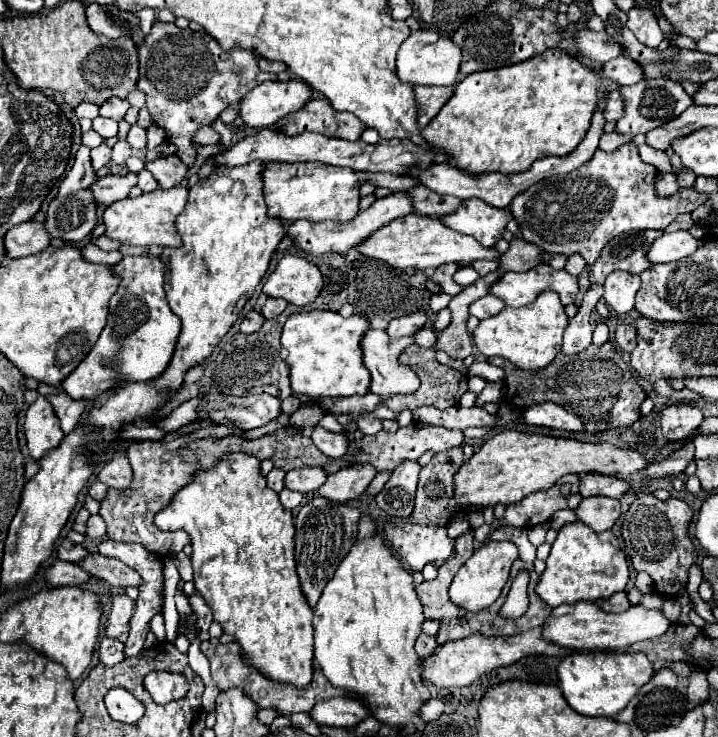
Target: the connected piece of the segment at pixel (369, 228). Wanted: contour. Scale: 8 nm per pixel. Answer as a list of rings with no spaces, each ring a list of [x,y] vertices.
[[[392,192],[390,196],[376,200],[368,210],[358,212],[358,216],[352,218],[350,222],[344,222],[344,224],[338,224],[338,222],[318,222],[316,224],[316,222],[308,222],[308,220],[294,220],[286,234],[292,238],[294,246],[298,250],[302,250],[304,254],[312,254],[312,256],[330,254],[330,252],[342,254],[342,252],[348,252],[350,248],[358,246],[360,242],[364,242],[368,236],[372,236],[376,230],[380,230],[388,222],[392,222],[396,218],[402,218],[402,216],[406,216],[410,212],[412,212],[410,198],[404,192]]]

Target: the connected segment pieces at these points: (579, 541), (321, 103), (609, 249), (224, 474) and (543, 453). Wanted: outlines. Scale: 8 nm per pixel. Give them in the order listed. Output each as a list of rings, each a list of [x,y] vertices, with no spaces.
[[[572,522],[564,524],[558,530],[550,556],[546,558],[546,572],[536,586],[536,594],[540,594],[540,598],[544,598],[544,602],[548,602],[552,608],[568,602],[592,602],[598,598],[610,598],[614,592],[624,590],[628,576],[630,572],[626,554],[620,550],[620,544],[612,530],[598,534],[582,522]]]
[[[326,98],[308,100],[300,110],[280,118],[276,126],[288,136],[296,136],[308,130],[344,140],[358,140],[366,128],[356,116],[334,110]]]
[[[632,230],[620,234],[604,246],[600,258],[590,268],[590,284],[604,284],[608,274],[616,270],[640,274],[652,264],[644,258],[648,252],[648,242],[654,242],[662,232],[658,230]]]
[[[228,454],[222,458],[220,464],[216,464],[212,470],[202,470],[184,490],[180,490],[176,494],[176,498],[170,502],[168,508],[164,508],[162,512],[156,514],[154,524],[160,530],[186,530],[192,538],[192,568],[194,568],[194,586],[196,592],[206,600],[206,604],[212,608],[214,620],[222,626],[222,630],[230,636],[234,636],[234,640],[240,644],[240,656],[242,660],[258,670],[260,674],[264,674],[266,678],[274,680],[274,682],[286,682],[292,684],[296,688],[304,688],[310,684],[312,680],[312,608],[308,606],[308,600],[300,588],[300,578],[296,574],[296,562],[294,562],[294,518],[290,510],[284,510],[278,494],[272,492],[266,486],[266,478],[260,476],[260,462],[248,454],[244,454],[244,458],[230,458]]]
[[[502,430],[488,438],[474,456],[460,466],[454,478],[456,486],[456,512],[464,508],[484,508],[494,504],[514,504],[524,496],[550,488],[564,474],[606,474],[616,478],[628,478],[642,470],[646,458],[634,448],[620,448],[610,442],[580,442],[572,438],[556,438],[530,434],[520,430]]]

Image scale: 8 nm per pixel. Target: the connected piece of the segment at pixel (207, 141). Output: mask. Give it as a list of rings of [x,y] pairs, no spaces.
[[[204,126],[194,135],[194,142],[200,145],[214,145],[221,139],[221,136],[212,128],[212,126]]]

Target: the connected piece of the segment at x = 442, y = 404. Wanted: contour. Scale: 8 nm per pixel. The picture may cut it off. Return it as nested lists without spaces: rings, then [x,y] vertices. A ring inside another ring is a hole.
[[[416,344],[408,346],[400,358],[398,358],[400,364],[406,364],[410,366],[412,370],[416,370],[418,378],[420,378],[420,388],[414,392],[414,394],[394,394],[390,398],[382,398],[382,406],[390,408],[392,412],[402,412],[402,410],[414,410],[414,408],[420,408],[420,406],[436,406],[436,408],[450,408],[454,404],[458,404],[460,396],[468,390],[468,380],[462,372],[458,370],[452,370],[444,364],[440,364],[434,356],[434,350],[432,348],[420,348]]]

